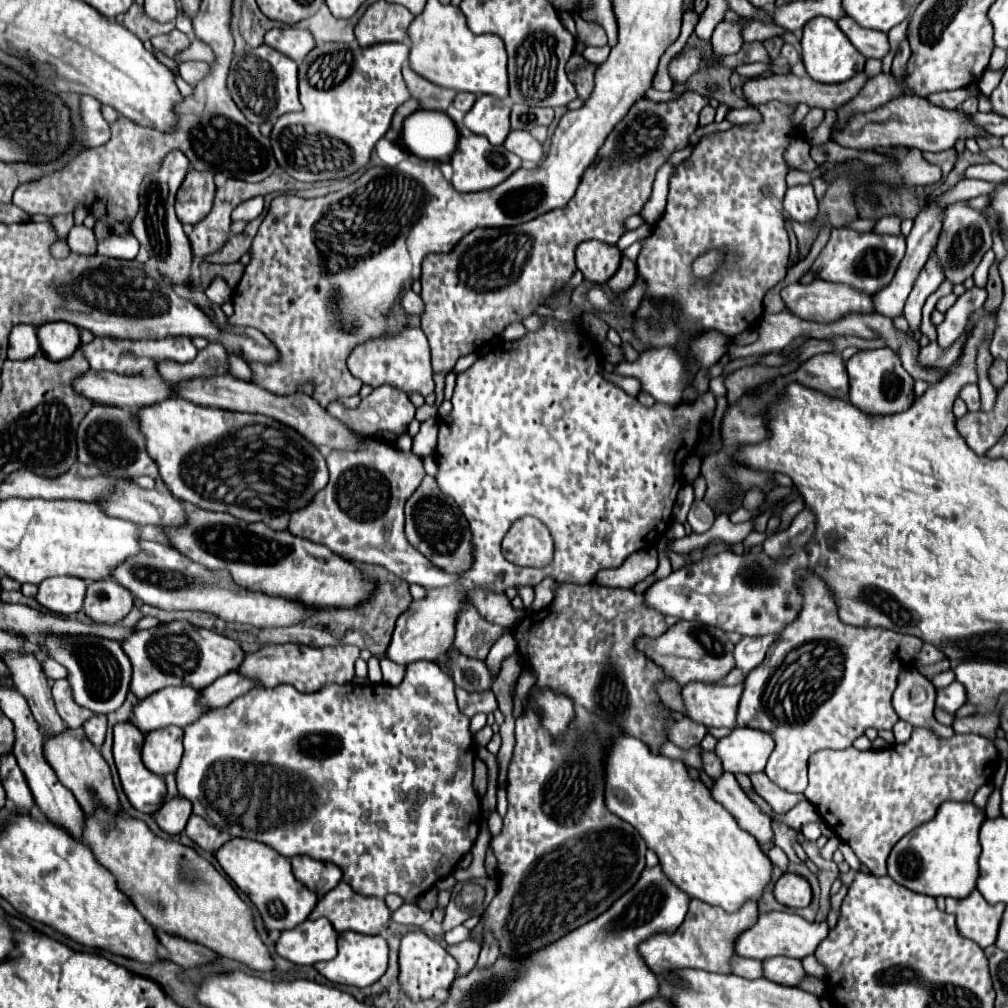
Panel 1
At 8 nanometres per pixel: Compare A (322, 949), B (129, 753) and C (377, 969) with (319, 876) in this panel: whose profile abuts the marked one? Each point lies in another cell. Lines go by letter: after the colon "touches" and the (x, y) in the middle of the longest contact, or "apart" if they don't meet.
A: apart
B: apart
C: apart

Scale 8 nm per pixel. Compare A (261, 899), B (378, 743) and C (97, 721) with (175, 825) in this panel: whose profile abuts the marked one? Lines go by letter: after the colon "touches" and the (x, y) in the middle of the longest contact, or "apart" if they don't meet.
A: apart
B: touches (188, 800)
C: apart

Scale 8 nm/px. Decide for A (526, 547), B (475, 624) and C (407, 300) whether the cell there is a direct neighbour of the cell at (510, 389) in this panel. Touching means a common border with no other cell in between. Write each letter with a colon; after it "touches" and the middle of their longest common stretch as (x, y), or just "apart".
A: touches (524, 565)
B: touches (455, 624)
C: apart

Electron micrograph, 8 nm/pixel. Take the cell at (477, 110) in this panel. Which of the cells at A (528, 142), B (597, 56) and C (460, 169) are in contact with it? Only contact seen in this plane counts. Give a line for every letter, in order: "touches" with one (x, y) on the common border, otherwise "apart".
A: touches (505, 138)
B: apart
C: touches (487, 139)

